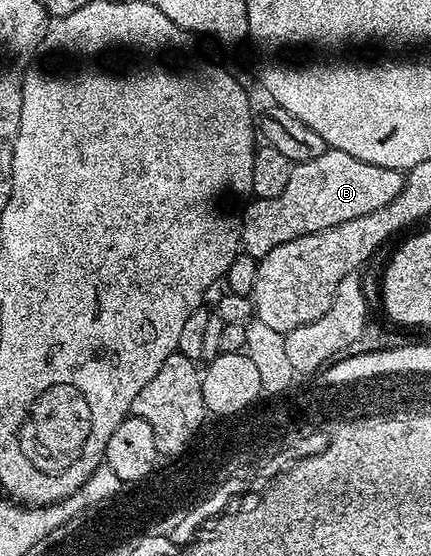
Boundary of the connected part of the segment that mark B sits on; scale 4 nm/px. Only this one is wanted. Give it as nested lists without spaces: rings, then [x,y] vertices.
[[[330,148],[316,153],[308,162],[296,162],[290,167],[288,183],[275,199],[255,198],[247,206],[243,214],[243,222],[239,226],[241,250],[248,258],[261,259],[277,244],[285,244],[289,240],[297,240],[297,236],[309,236],[313,232],[325,232],[342,222],[353,220],[357,216],[365,216],[385,204],[389,204],[398,196],[403,187],[404,171],[386,170],[377,164],[365,164],[365,160],[357,160],[340,150]]]

